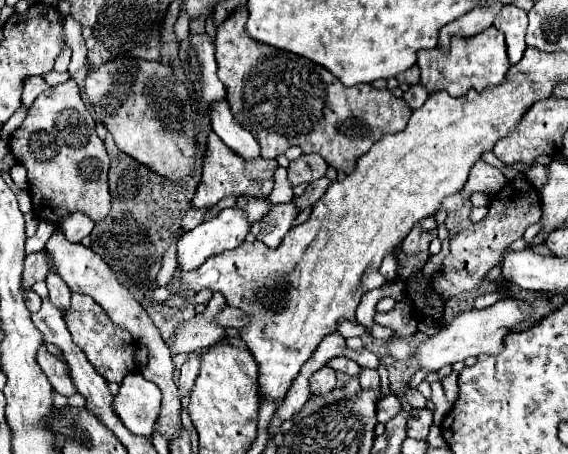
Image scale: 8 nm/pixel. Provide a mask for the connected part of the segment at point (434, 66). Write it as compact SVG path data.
M488 27L474 37L454 35L448 53L444 53L438 47L418 51L418 67L420 67L420 85L426 87L428 93L446 91L452 97L460 97L466 95L468 89L482 91L488 85L498 85L504 81L504 75L510 67L504 33L498 31L496 27Z

